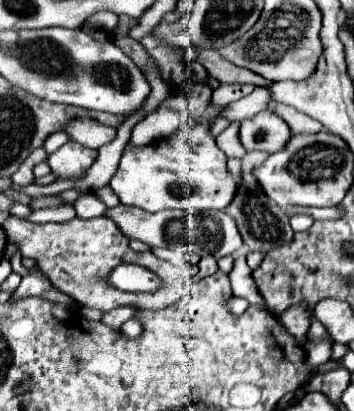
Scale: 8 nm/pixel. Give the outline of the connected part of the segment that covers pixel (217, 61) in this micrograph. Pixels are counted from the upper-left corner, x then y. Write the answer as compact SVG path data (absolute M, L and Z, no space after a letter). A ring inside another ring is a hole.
M203 49L201 51L199 63L209 71L211 77L215 77L221 83L251 83L251 85L259 85L259 87L269 83L263 77L255 75L253 71L229 63L217 51L211 51L211 49Z

